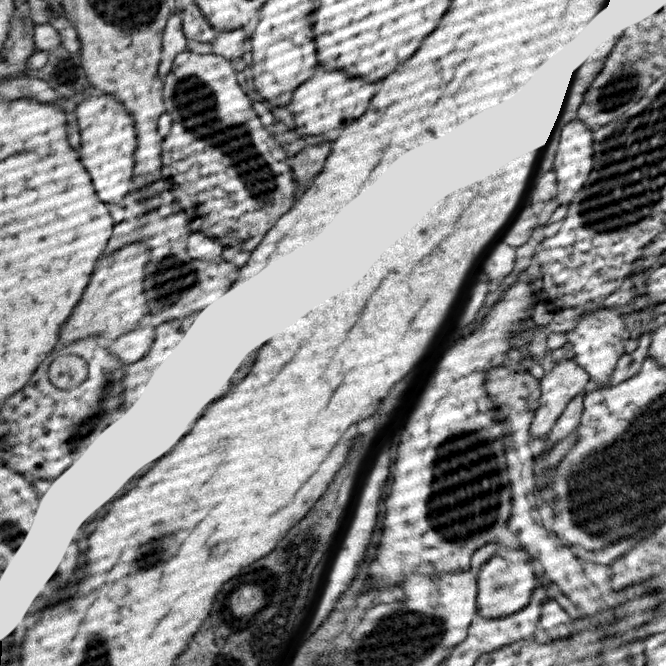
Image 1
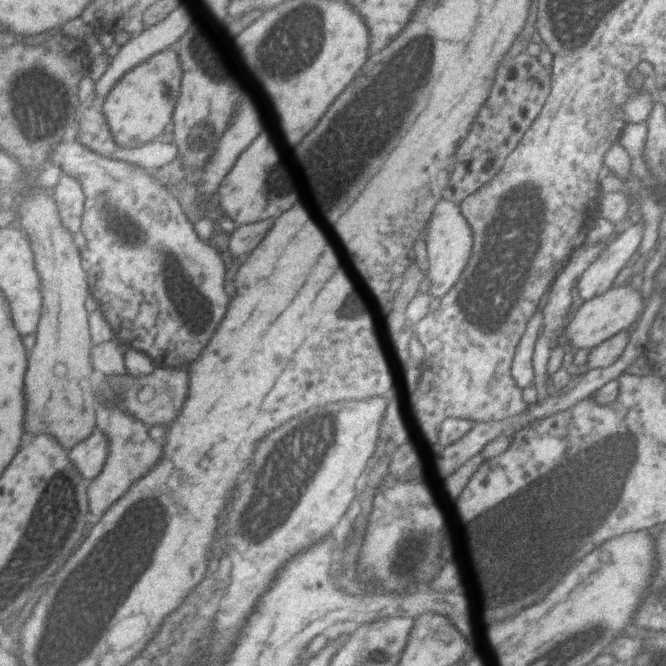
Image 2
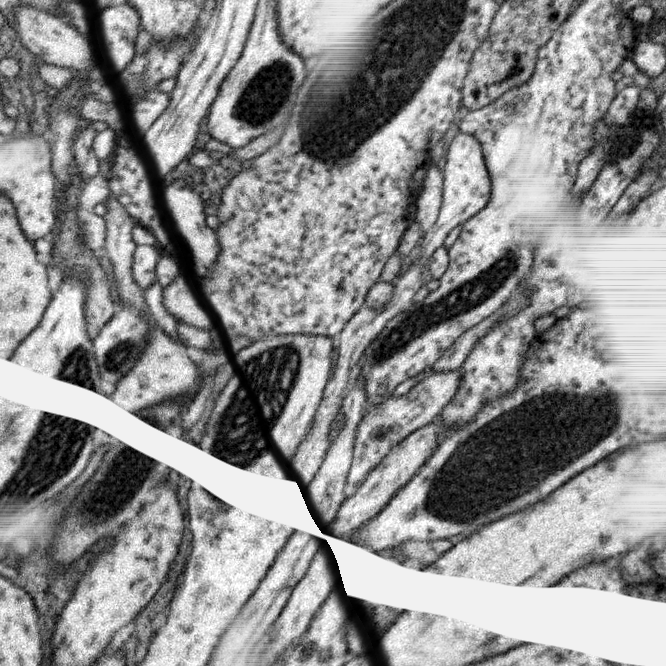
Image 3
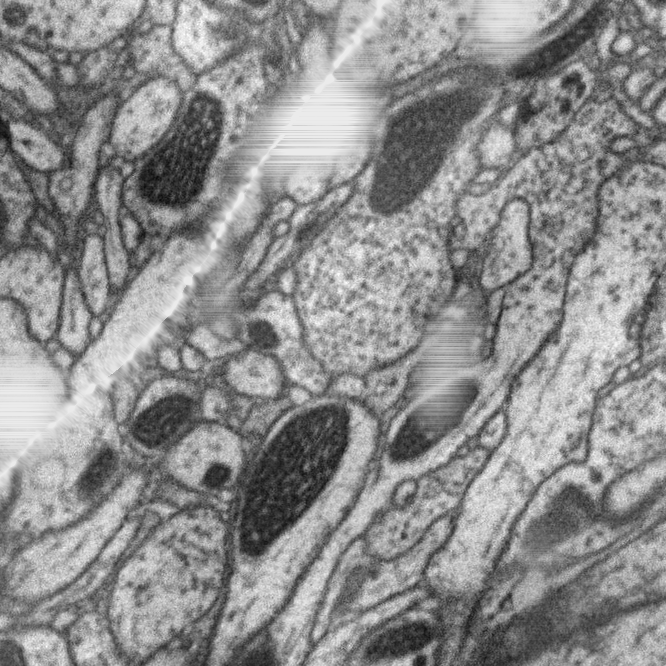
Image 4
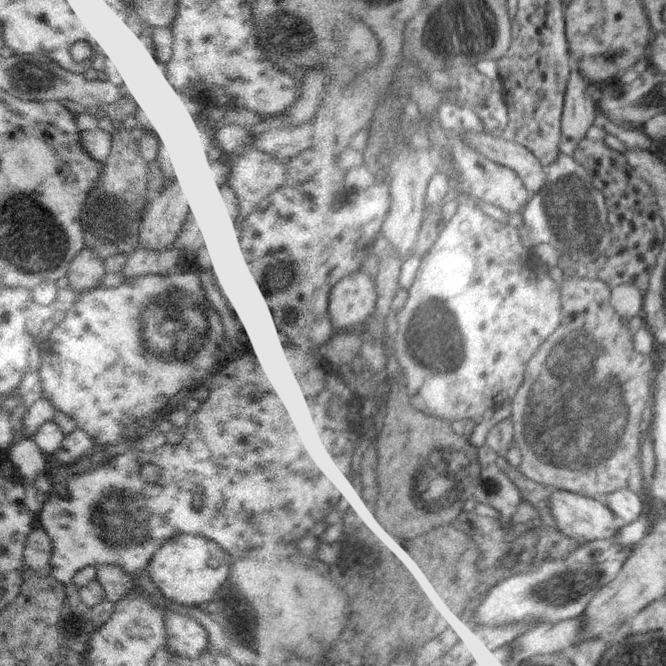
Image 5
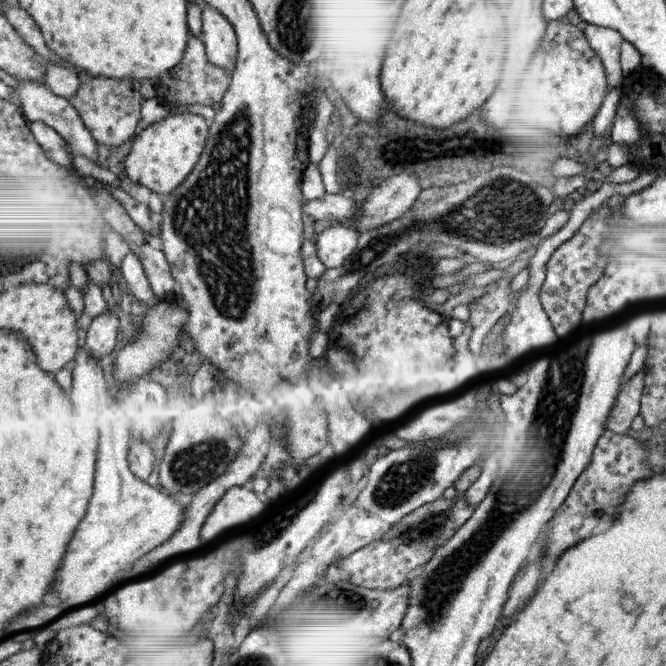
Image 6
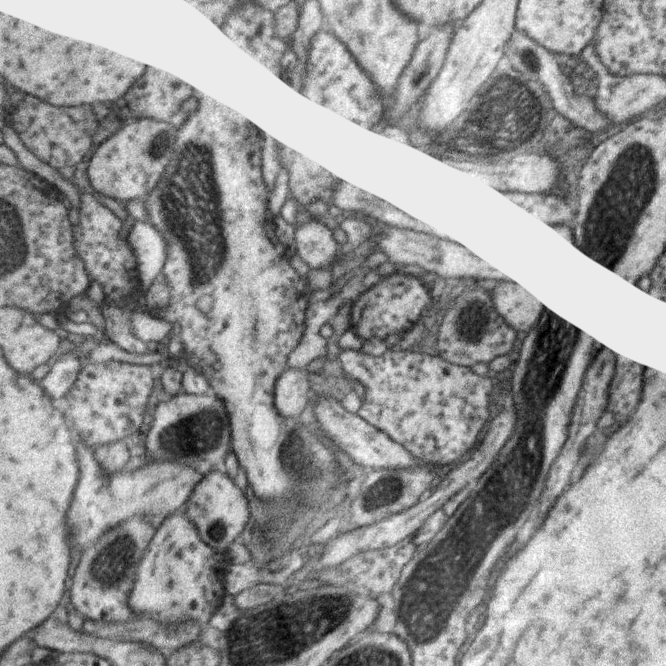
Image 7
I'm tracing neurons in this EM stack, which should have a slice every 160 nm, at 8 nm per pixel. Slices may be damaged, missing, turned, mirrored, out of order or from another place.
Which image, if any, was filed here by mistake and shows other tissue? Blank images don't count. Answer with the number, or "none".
5

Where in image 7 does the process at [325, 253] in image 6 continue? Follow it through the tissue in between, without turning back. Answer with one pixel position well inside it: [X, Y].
[317, 245]

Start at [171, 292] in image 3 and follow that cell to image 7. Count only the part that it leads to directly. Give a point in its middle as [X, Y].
[294, 393]

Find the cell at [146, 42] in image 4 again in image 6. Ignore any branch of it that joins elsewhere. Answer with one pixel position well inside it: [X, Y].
[196, 81]

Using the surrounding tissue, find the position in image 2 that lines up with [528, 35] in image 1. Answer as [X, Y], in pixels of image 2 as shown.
[410, 133]

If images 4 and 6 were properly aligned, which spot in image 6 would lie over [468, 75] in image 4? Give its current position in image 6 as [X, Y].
[488, 142]

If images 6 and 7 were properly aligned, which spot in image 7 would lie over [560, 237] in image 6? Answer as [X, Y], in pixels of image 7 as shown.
[555, 131]

